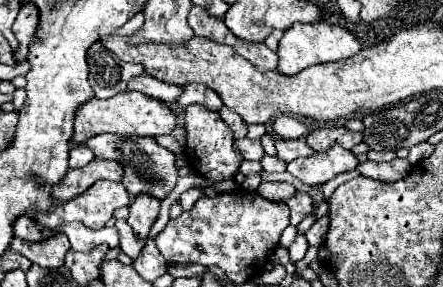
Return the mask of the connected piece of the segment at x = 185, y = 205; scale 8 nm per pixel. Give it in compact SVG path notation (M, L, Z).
M192 188L180 196L179 204L181 204L184 211L187 211L192 208L193 204L199 199L203 197L203 189L202 188Z

